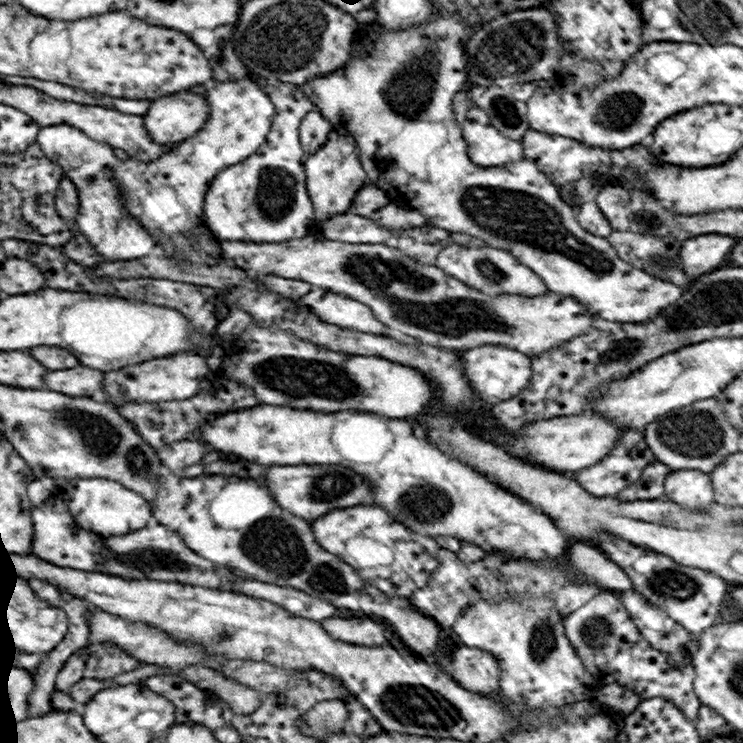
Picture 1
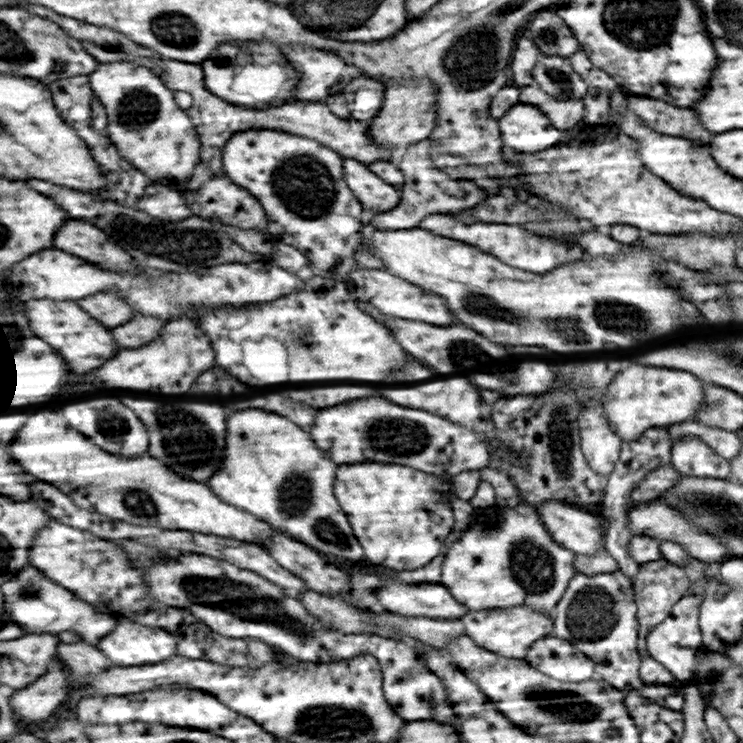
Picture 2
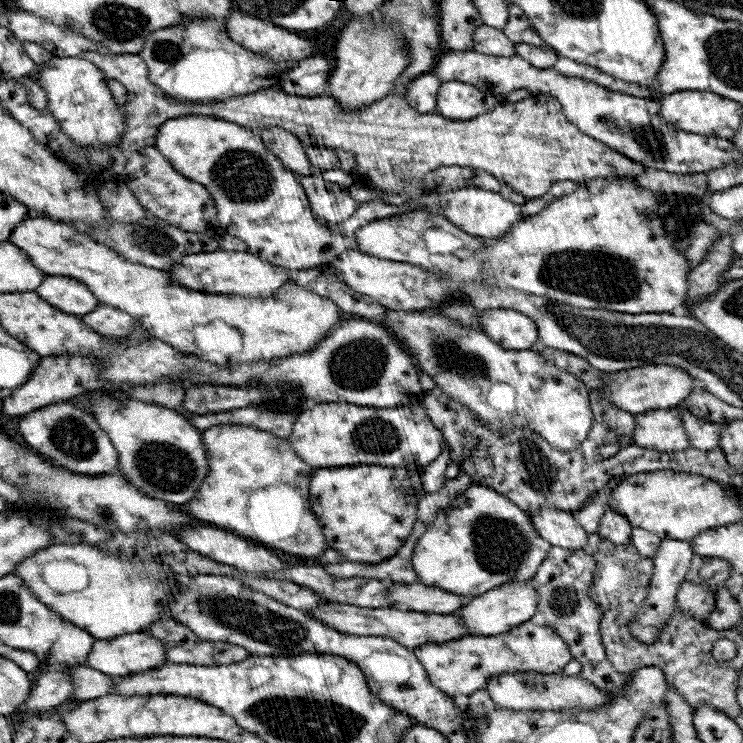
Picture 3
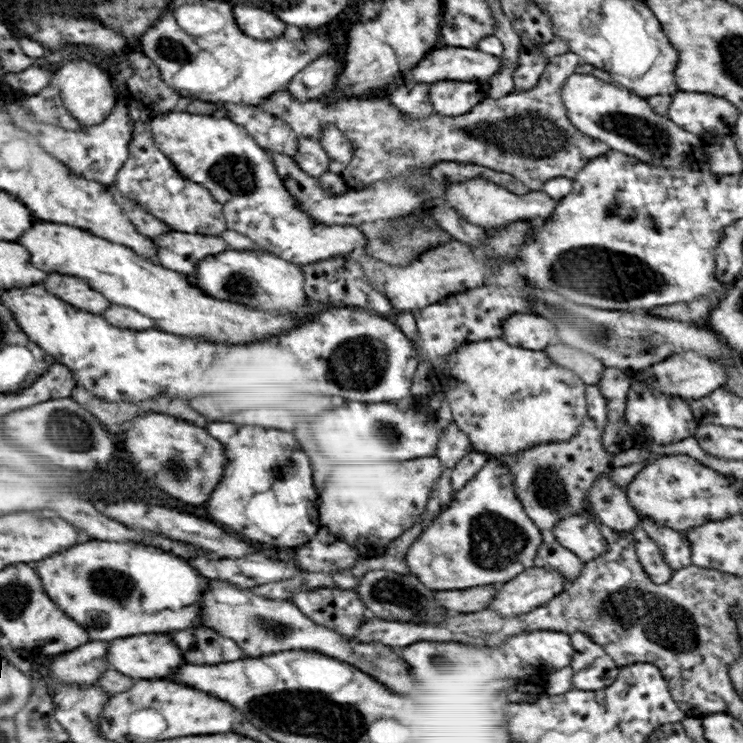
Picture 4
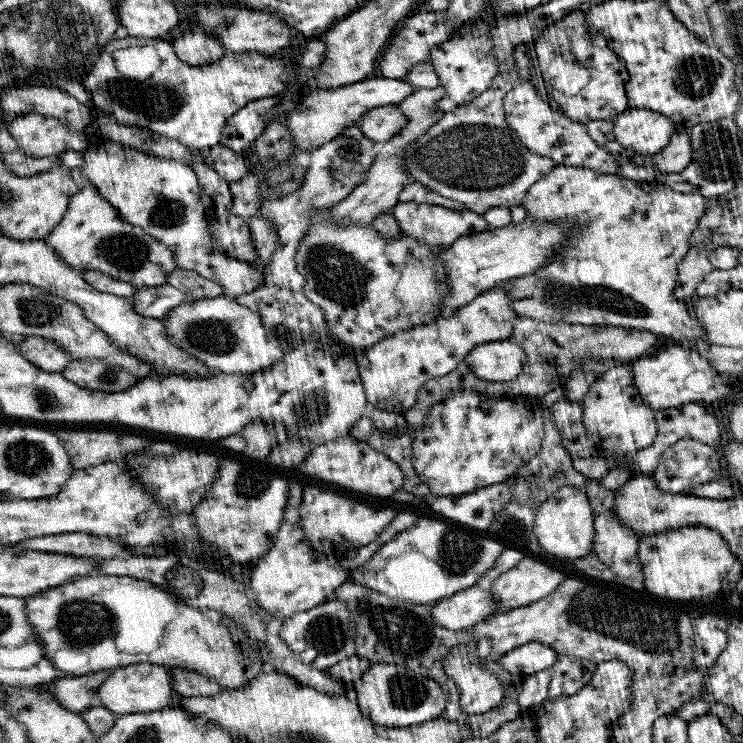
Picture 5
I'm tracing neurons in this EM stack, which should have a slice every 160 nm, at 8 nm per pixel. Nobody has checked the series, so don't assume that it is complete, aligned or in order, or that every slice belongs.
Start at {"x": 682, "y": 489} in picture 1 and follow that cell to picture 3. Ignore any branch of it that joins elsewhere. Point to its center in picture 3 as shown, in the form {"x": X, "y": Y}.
{"x": 661, "y": 430}

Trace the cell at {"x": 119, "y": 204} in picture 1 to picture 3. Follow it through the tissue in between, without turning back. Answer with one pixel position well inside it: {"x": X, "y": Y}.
{"x": 80, "y": 97}

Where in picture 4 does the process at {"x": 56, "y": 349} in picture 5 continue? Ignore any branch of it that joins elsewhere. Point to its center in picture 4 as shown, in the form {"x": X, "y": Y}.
{"x": 76, "y": 291}

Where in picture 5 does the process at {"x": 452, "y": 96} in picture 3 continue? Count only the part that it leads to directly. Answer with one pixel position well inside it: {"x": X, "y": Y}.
{"x": 384, "y": 124}

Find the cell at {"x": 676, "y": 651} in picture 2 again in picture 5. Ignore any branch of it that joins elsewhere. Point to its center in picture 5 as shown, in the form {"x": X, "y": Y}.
{"x": 612, "y": 542}

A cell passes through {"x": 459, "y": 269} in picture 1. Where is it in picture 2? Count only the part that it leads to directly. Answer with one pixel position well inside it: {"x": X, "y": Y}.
{"x": 513, "y": 247}

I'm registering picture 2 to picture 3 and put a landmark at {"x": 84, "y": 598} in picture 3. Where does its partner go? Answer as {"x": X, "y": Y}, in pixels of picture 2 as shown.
{"x": 112, "y": 583}

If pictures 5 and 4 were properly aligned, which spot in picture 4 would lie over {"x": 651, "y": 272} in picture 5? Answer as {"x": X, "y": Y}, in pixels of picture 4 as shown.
{"x": 703, "y": 254}

